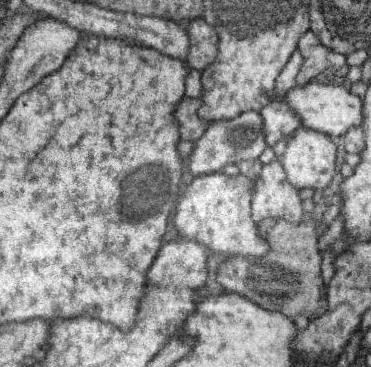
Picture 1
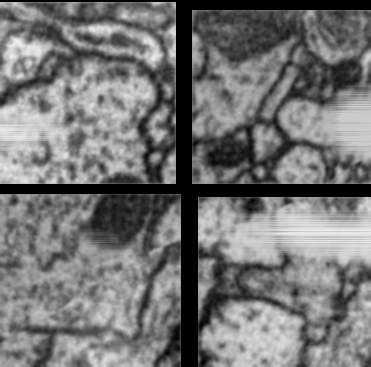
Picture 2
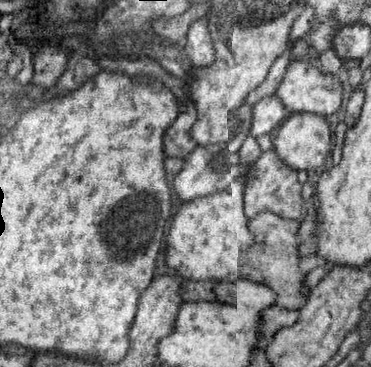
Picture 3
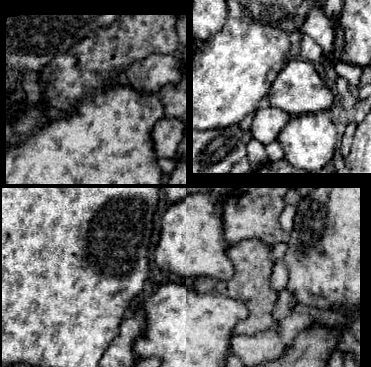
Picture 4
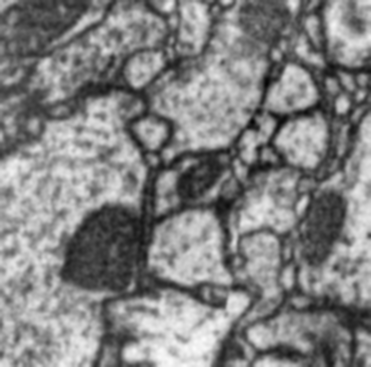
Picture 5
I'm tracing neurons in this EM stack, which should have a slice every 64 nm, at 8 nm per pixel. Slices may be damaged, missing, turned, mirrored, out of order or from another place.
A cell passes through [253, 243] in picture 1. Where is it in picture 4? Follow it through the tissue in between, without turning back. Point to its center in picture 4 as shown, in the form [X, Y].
[186, 236]

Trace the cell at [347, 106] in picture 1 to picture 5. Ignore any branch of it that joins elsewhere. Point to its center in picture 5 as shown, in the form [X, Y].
[292, 90]

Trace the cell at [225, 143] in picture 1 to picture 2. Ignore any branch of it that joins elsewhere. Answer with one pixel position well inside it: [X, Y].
[211, 164]

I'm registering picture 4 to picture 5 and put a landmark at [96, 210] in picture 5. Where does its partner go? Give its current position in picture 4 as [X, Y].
[101, 205]

